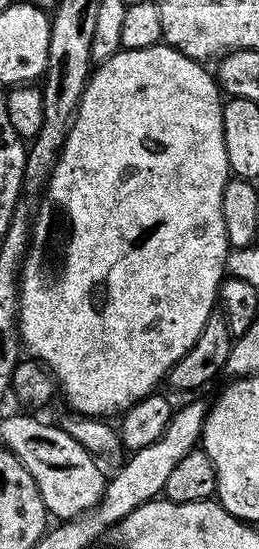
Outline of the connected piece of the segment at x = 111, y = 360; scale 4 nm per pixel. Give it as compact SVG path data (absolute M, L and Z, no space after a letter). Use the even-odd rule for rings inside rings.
M159 45L149 47L148 49L132 49L131 51L117 51L112 57L108 57L108 61L97 64L93 68L90 80L86 82L86 88L82 94L82 100L78 106L78 112L74 118L72 129L68 133L68 137L64 141L64 149L58 158L56 169L52 173L52 177L46 186L46 194L41 203L38 204L38 214L34 216L34 236L30 242L30 252L26 255L26 260L22 263L20 272L20 282L18 285L18 334L21 342L24 344L31 356L38 361L47 365L53 372L57 380L57 386L60 388L61 394L66 394L66 399L70 402L69 410L77 413L82 417L110 417L106 415L117 416L119 413L125 413L128 408L138 403L145 395L155 394L158 382L165 380L170 374L172 365L176 365L176 361L180 361L180 357L184 357L184 353L188 353L188 349L192 349L192 345L196 345L196 341L200 337L200 333L204 329L204 325L208 321L208 317L216 310L216 300L218 297L218 288L222 286L224 272L226 267L226 251L231 250L226 234L224 233L224 213L220 213L220 201L224 197L224 185L231 179L232 172L230 170L230 162L228 161L228 153L224 145L224 129L222 128L222 104L223 96L220 94L220 88L216 82L215 76L205 71L203 64L196 59L189 59L184 53L180 53L174 47Z

